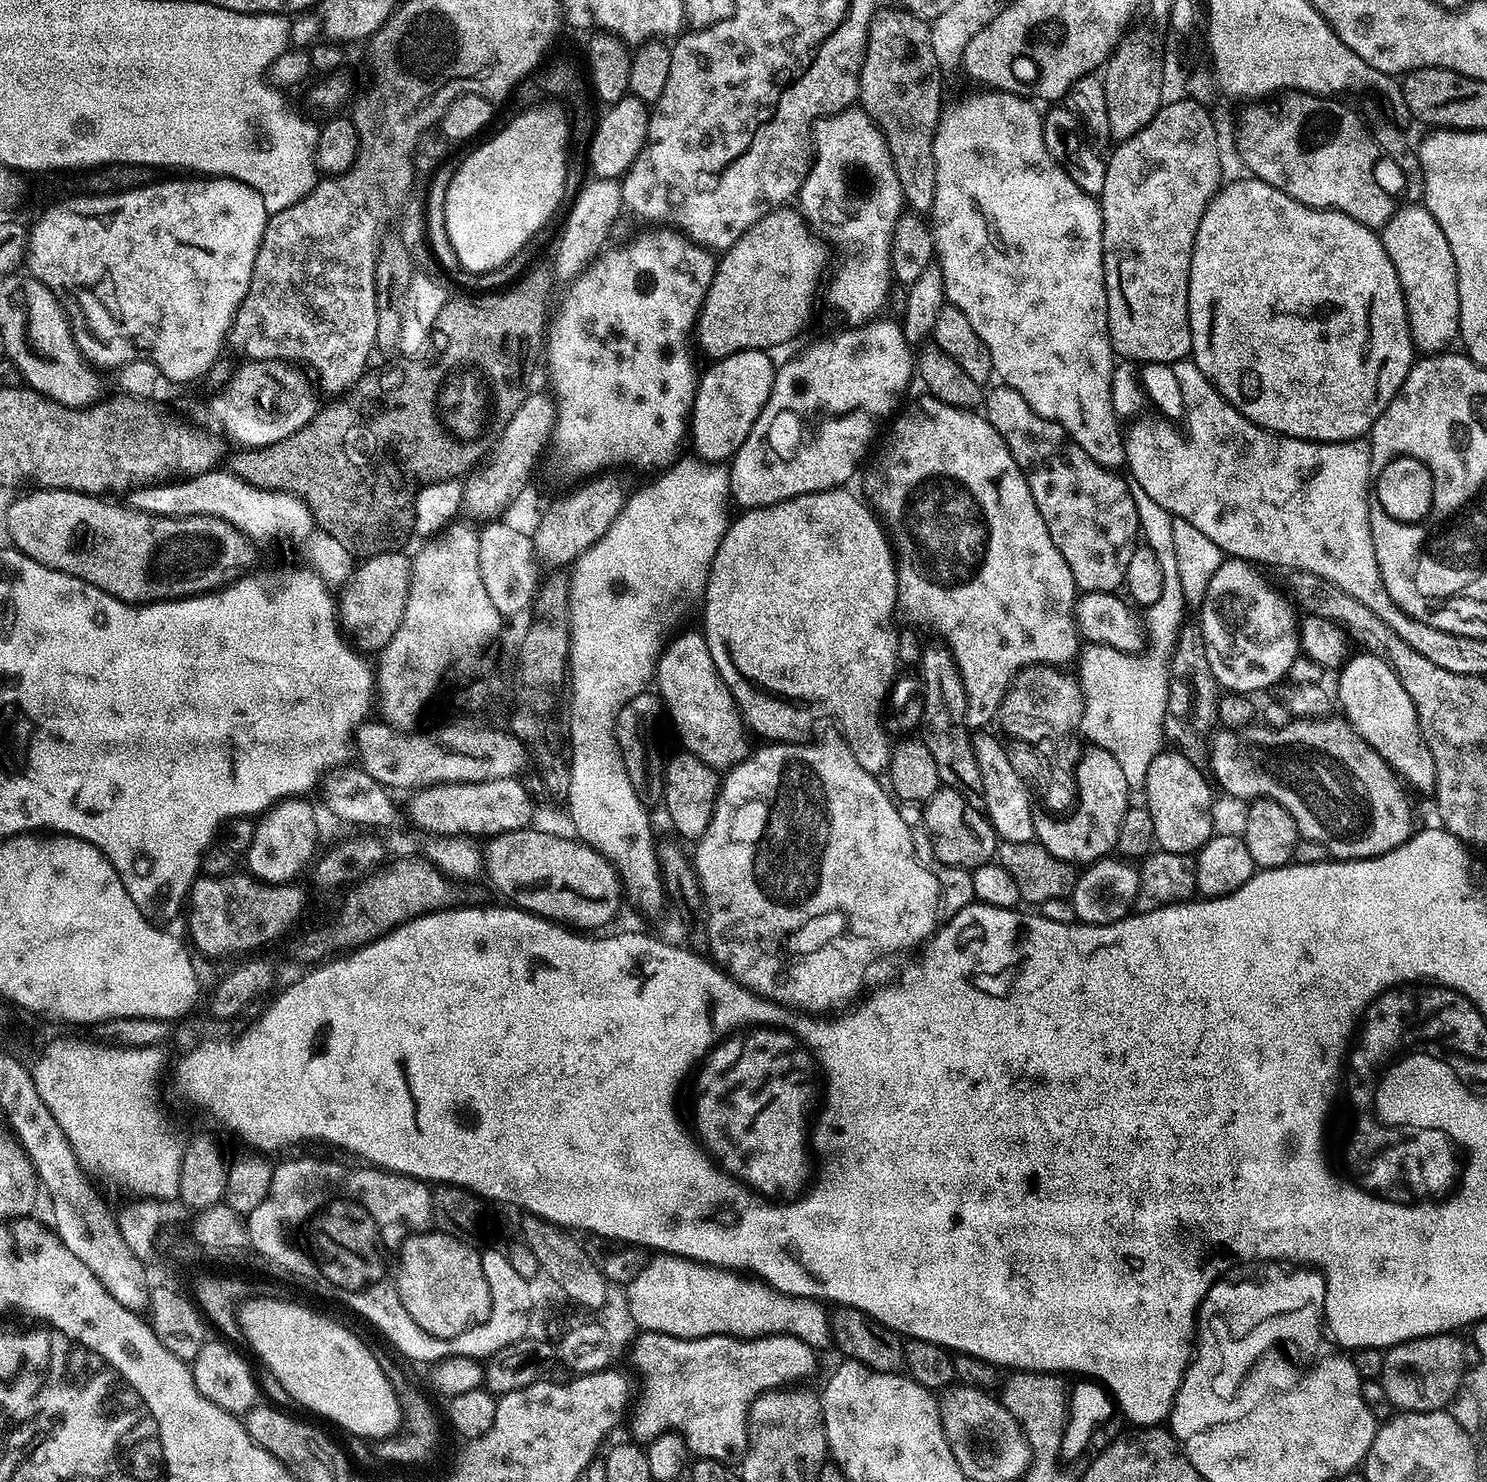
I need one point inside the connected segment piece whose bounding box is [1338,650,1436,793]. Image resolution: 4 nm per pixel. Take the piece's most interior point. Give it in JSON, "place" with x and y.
{"place":[1376,704]}

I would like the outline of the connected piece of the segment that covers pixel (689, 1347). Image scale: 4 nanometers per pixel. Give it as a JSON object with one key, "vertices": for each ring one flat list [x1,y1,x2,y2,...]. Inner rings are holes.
{"vertices":[[641,1331,639,1335,640,1337,638,1337,637,1340,634,1341,632,1344,632,1364,634,1367,637,1368,638,1371,640,1371,641,1376,644,1378,645,1382,648,1383,648,1385,645,1386,644,1393,642,1393,641,1396,639,1393,638,1401,635,1403,634,1411,631,1413,630,1416,630,1424,632,1420,632,1432,634,1435,637,1436,633,1437,635,1437,637,1441,647,1442,649,1440,653,1440,653,1438,656,1436,661,1436,661,1434,663,1434,664,1432,676,1431,679,1432,684,1437,684,1441,688,1443,689,1453,691,1453,693,1457,699,1458,701,1460,717,1460,718,1462,722,1462,723,1464,727,1464,729,1466,735,1465,737,1462,743,1460,744,1455,746,1454,746,1450,748,1449,748,1415,750,1414,750,1406,752,1405,752,1403,754,1403,755,1400,757,1400,757,1398,760,1397,763,1392,780,1390,783,1389,785,1386,799,1385,796,1384,799,1382,799,1380,806,1379,807,1376,815,1370,816,1356,818,1356,817,1349,812,1348,806,1342,802,1342,801,1340,799,1340,798,1338,794,1338,793,1336,758,1336,755,1340,741,1340,739,1336,703,1336,702,1338,698,1338,697,1340,679,1340,677,1336,667,1336,666,1334,662,1334,661,1332]]}

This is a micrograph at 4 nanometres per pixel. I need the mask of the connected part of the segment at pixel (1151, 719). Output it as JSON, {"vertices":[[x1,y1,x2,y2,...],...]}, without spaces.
{"vertices":[[1128,480,1128,493,1134,498,1138,510,1138,522,1145,541,1158,543,1158,555,1162,566,1162,598,1147,605,1146,634,1150,645,1143,654,1119,652,1105,644,1088,644,1078,658,1080,676,1078,683,1084,694,1084,713,1080,719,1079,731,1084,732,1089,745,1110,750,1121,769,1128,768,1126,786,1130,790,1143,789,1146,782,1146,770,1150,762,1159,754,1156,740,1162,744,1166,740,1166,724,1156,724,1160,712,1168,716,1170,697,1165,693,1165,667,1163,663,1172,655,1176,647,1176,636,1185,623,1184,608,1186,601,1182,594,1182,581,1178,578,1178,558,1174,555,1174,534,1172,533,1172,515,1138,482]]}

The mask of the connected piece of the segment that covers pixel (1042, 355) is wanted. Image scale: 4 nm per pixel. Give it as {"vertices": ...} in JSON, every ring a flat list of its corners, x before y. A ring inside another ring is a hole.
{"vertices":[[976,91,980,92,958,101,953,108,943,109,940,124,934,134,936,189,934,206,930,213,930,229,935,240,935,257,942,270,947,303,958,306,958,310,962,310,962,314,970,318,970,326,974,326,974,330,978,330,978,338,986,342,995,375,997,377,1000,375,999,379,1003,383,1018,390,1018,394,1026,398,1026,402,1039,416,1053,420,1055,424,1064,427,1072,441,1082,446,1082,450,1086,450,1086,454,1090,454,1094,462,1098,462,1104,468,1123,469,1126,464,1125,433,1122,431,1120,421,1116,419,1110,398,1114,353,1112,339,1108,333,1108,299,1104,281,1104,247,1102,246,1104,223,1097,197,1087,196,1078,186,1074,186,1074,180,1062,170,1062,166,1058,166,1058,162,1054,162,1050,150,1046,150,1041,109,1036,109,1030,101,1016,96,1015,91]]}

